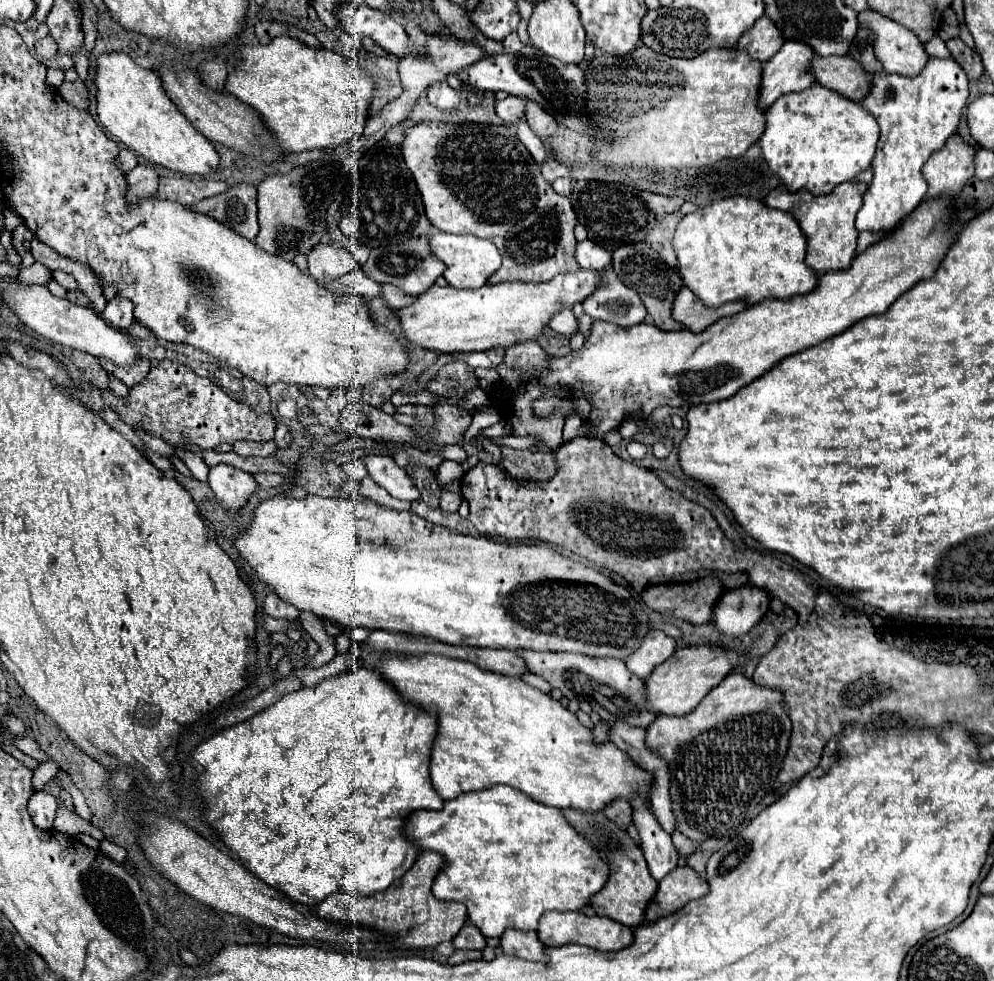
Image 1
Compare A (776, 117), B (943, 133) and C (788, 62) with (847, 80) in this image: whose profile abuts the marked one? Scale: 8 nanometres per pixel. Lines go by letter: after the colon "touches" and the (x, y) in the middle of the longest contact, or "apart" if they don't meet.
A: touches (836, 92)
B: touches (868, 87)
C: touches (809, 70)

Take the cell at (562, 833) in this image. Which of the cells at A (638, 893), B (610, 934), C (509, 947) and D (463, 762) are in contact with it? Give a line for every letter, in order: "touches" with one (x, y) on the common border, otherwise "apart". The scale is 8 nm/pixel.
A: touches (594, 851)
B: touches (554, 910)
C: touches (517, 929)
D: touches (507, 786)

